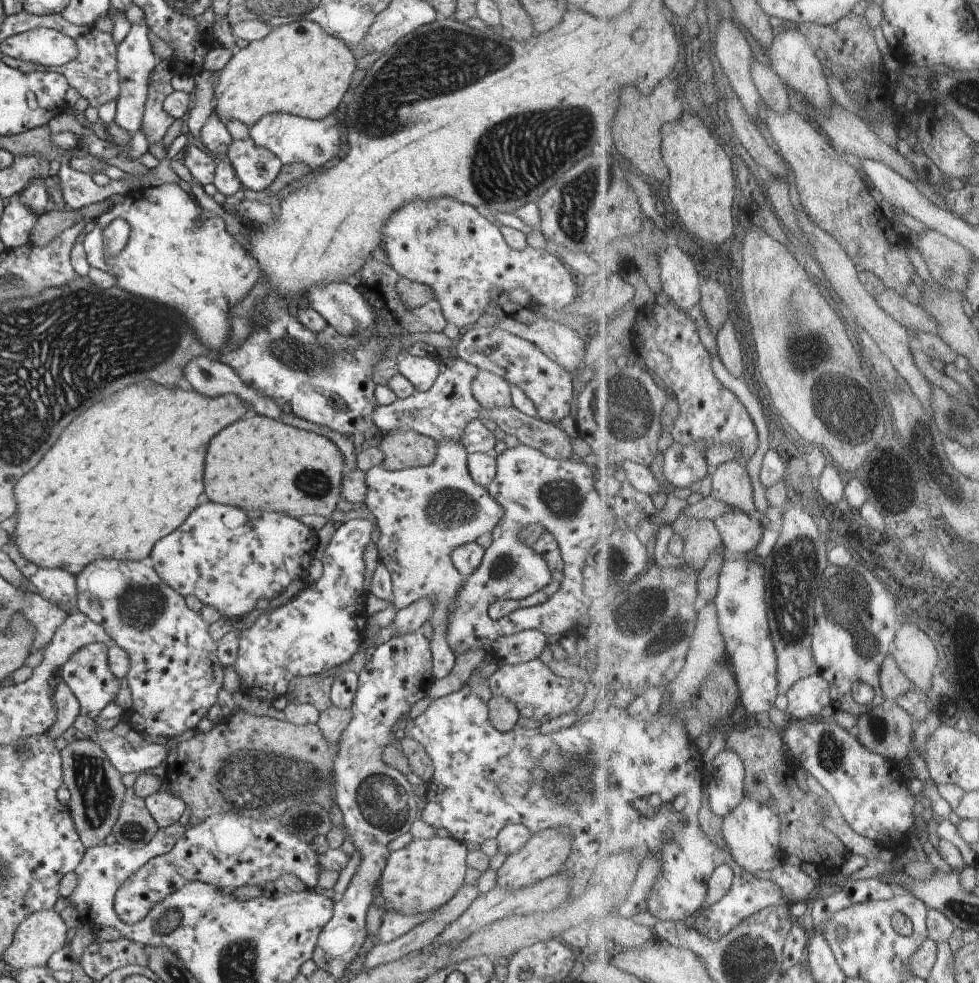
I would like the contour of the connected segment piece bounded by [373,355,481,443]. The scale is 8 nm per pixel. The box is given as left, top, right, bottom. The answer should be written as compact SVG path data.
M455 355L441 358L440 372L432 388L424 392L416 391L408 398L399 398L390 405L376 407L373 414L376 426L384 435L398 430L412 430L432 438L437 443L442 440L459 442L464 426L480 417L481 405L471 390L472 380L478 370L475 365L468 364L466 360Z

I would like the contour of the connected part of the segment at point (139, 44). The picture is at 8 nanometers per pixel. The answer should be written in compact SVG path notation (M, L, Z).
M144 23L130 25L126 38L116 48L117 73L120 74L120 96L117 98L115 121L120 128L133 134L143 123L151 72L157 65L148 41L148 26Z

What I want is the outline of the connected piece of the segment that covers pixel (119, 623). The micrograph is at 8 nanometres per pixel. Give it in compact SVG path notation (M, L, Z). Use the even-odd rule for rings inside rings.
M96 559L94 562L88 563L77 575L77 607L82 614L85 614L92 622L103 626L108 634L110 634L113 642L121 646L130 659L130 670L126 676L127 683L130 687L133 705L130 708L128 721L132 722L138 733L154 734L154 736L166 736L166 738L174 738L183 732L196 731L197 724L202 716L209 711L209 708L217 702L217 694L222 688L224 667L218 660L217 644L208 634L209 624L201 617L200 612L195 613L186 605L185 598L180 596L172 587L169 587L152 568L149 560L142 561L117 561L116 559Z

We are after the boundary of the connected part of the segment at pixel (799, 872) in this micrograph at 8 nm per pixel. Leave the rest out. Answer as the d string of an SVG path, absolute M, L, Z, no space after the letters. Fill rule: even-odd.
M787 863L779 866L776 870L763 871L756 875L761 879L777 880L786 891L787 898L790 898L792 901L802 899L808 901L808 898L819 887L818 880L812 878L810 874L806 874L801 867L792 866Z

